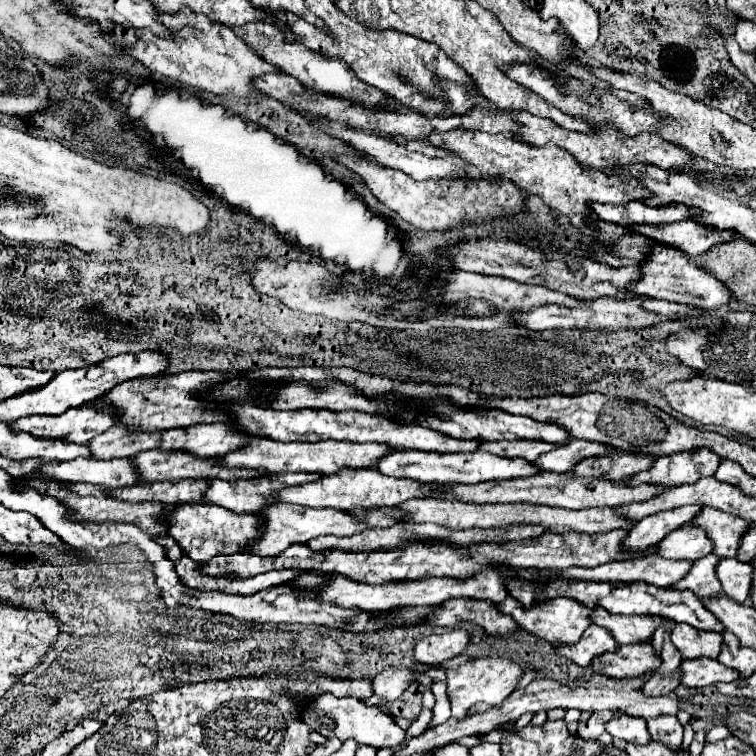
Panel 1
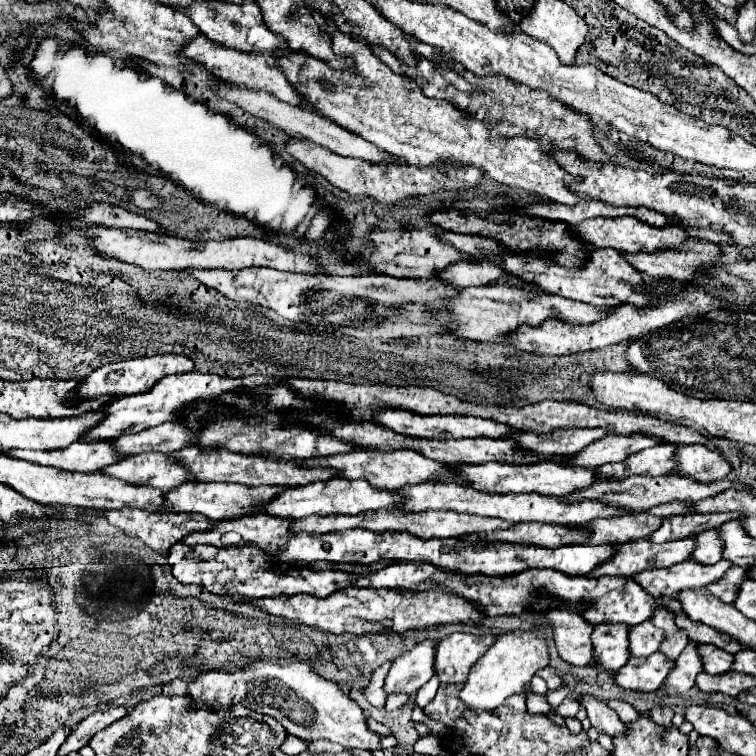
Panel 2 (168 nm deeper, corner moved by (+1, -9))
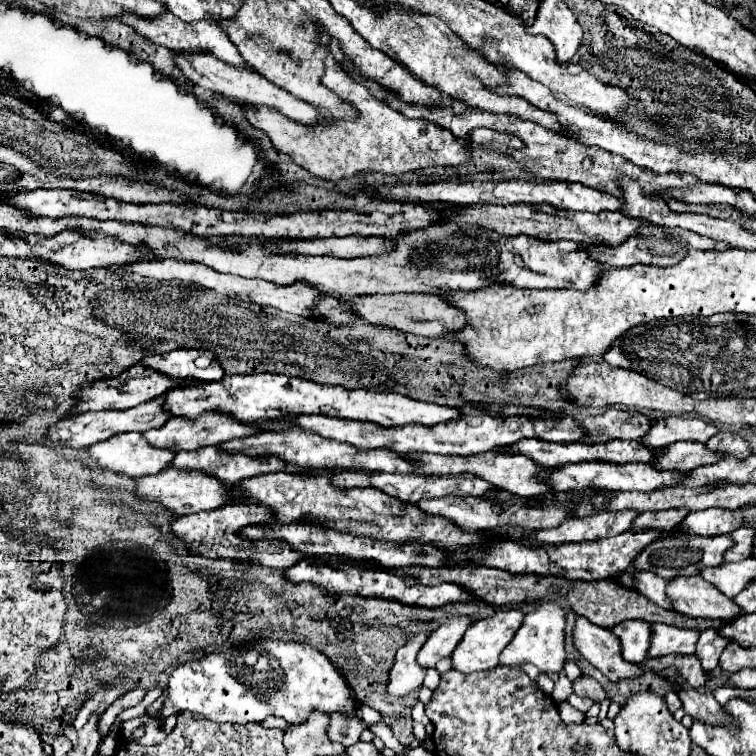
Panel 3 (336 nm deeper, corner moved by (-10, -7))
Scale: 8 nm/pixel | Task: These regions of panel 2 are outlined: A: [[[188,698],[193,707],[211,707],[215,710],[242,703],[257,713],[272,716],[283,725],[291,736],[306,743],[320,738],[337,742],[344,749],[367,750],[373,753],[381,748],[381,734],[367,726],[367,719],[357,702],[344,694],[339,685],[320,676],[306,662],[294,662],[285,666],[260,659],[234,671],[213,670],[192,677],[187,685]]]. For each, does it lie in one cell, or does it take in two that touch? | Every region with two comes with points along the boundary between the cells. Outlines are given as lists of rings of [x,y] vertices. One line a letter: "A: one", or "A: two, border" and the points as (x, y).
A: one

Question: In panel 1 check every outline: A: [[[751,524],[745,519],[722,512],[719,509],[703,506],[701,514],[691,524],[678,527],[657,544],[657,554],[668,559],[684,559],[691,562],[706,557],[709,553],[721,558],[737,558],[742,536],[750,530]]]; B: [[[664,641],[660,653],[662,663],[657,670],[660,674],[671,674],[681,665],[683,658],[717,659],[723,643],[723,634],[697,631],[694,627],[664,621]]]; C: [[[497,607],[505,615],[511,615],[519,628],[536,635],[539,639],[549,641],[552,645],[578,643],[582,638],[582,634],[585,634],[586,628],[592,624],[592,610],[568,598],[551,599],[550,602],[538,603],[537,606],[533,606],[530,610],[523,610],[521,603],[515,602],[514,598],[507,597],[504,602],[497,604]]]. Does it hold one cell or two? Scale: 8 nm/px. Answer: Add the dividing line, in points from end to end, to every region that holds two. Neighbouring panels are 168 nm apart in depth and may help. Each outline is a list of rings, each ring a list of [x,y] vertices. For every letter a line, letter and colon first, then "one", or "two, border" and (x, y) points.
A: two, border (691, 523), (701, 526), (705, 530), (712, 541), (713, 551)
B: two, border (675, 624), (670, 632), (670, 640), (683, 657)
C: one

